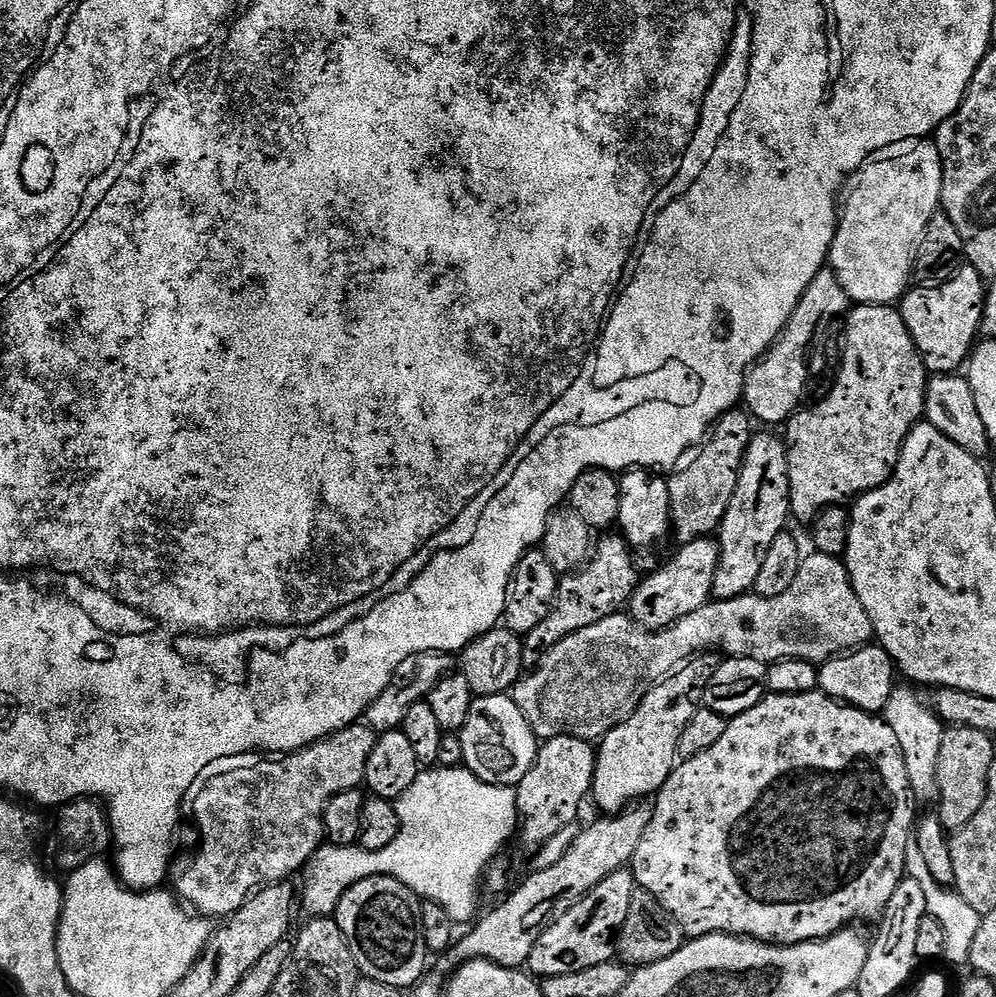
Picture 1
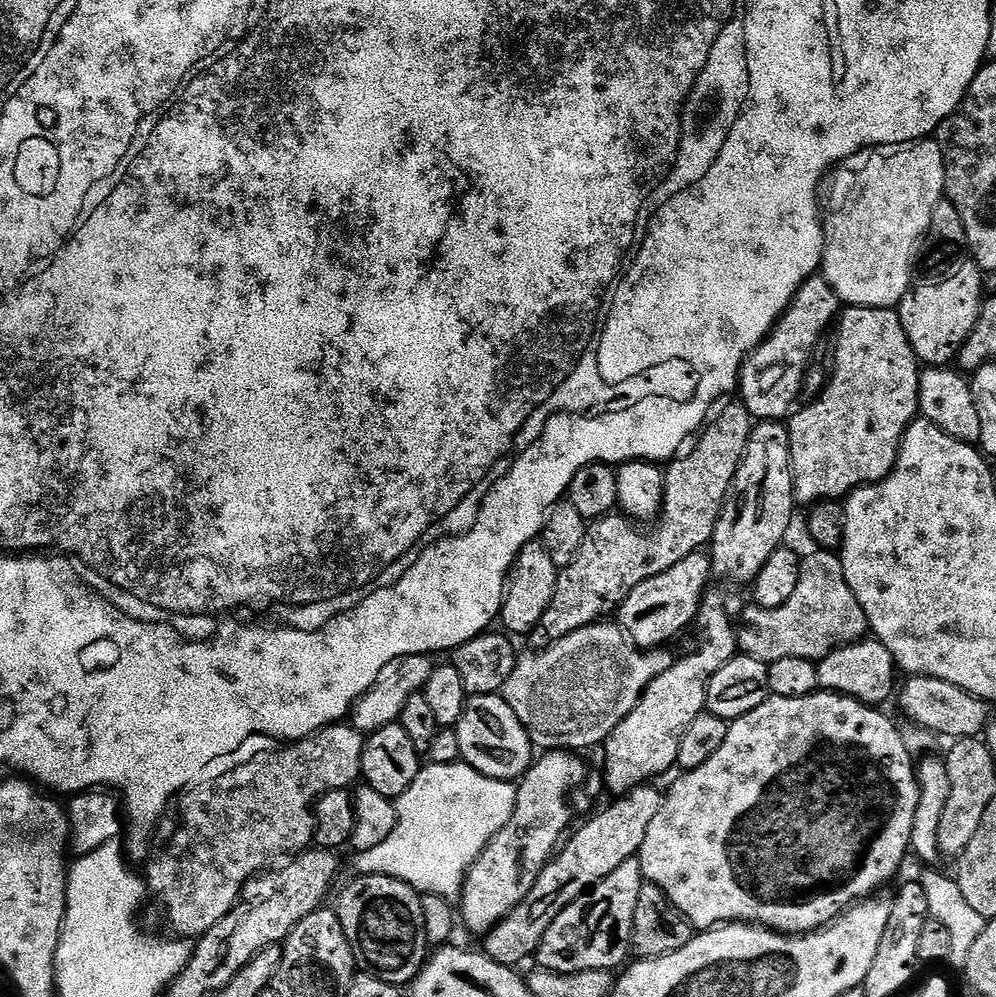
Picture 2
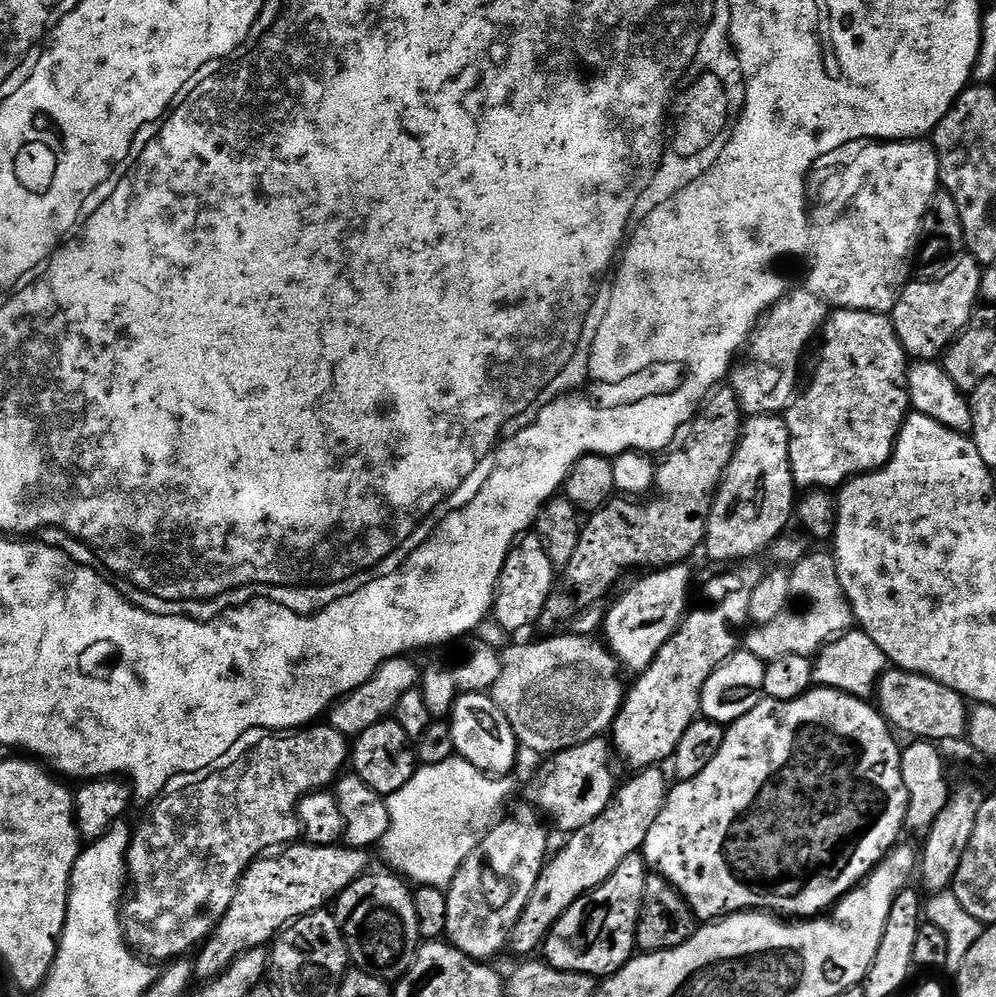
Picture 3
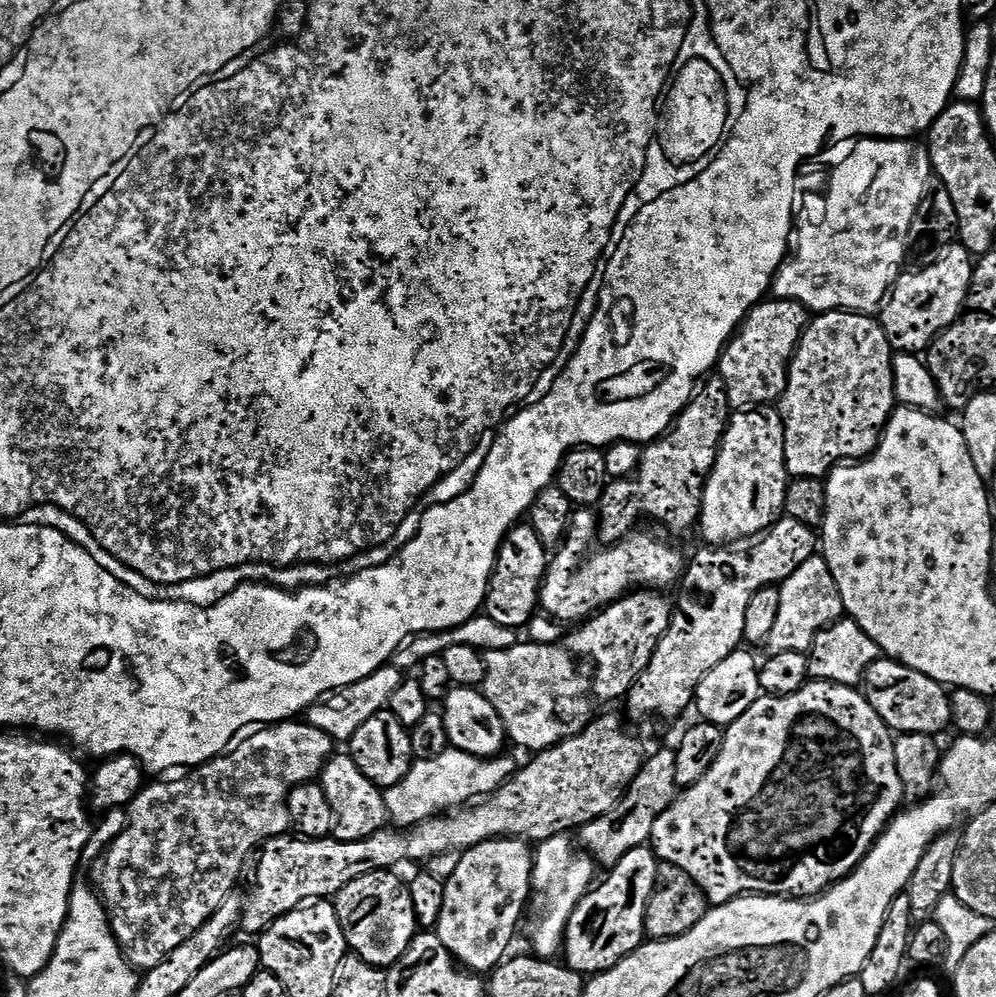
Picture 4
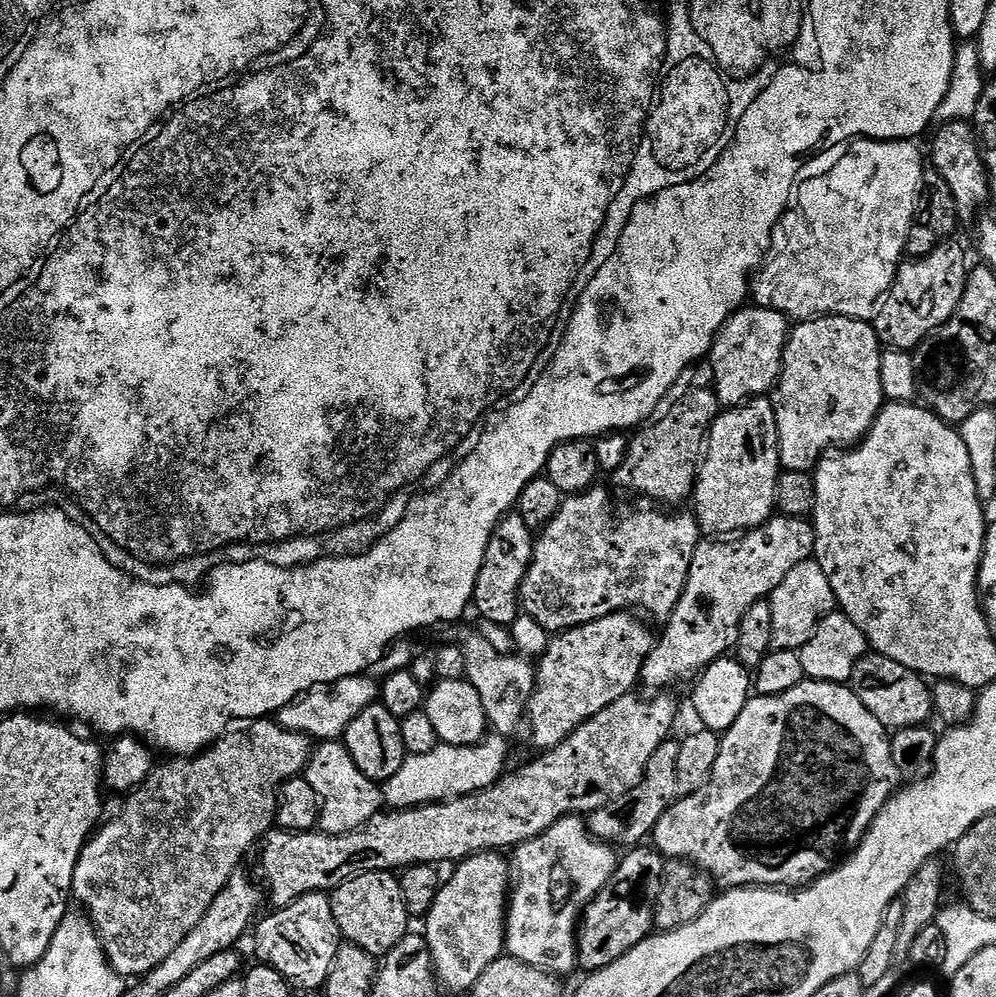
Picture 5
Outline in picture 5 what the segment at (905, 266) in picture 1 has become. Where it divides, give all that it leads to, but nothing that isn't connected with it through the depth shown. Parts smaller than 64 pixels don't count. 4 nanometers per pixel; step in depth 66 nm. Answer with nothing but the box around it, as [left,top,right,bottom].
[754,138,926,322]

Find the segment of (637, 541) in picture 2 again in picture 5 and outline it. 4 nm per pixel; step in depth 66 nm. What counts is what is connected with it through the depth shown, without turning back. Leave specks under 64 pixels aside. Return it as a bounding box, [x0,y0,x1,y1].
[610,362,722,506]

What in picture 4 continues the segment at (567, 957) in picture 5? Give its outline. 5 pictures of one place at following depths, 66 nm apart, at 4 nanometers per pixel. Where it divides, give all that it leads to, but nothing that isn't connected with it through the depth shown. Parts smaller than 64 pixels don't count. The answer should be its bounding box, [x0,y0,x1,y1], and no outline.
[531,834,598,960]

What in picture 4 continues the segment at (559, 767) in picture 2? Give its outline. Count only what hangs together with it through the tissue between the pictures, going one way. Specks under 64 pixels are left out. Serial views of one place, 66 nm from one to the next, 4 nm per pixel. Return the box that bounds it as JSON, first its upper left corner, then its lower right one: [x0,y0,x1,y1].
[434,836,533,974]

